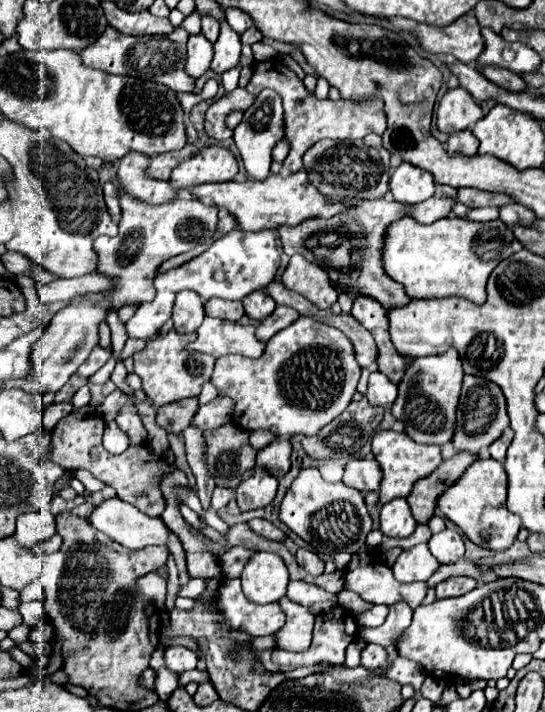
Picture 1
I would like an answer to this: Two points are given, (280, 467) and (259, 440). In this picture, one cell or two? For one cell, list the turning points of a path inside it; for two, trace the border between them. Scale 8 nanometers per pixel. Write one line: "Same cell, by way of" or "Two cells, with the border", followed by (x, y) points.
Two cells, with the border (258, 451), (265, 448), (265, 446), (271, 444), (271, 442), (273, 442), (273, 440), (276, 440), (277, 438)

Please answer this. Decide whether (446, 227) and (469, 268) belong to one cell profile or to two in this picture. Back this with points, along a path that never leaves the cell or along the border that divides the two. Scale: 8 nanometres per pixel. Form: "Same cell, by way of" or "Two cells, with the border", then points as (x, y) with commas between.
Same cell, by way of (461, 248)

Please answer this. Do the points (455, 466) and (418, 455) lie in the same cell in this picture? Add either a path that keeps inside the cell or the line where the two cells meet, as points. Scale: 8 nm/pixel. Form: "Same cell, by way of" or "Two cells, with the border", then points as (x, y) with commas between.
Two cells, with the border (406, 497), (411, 493), (415, 482), (432, 474), (439, 467), (442, 460)

